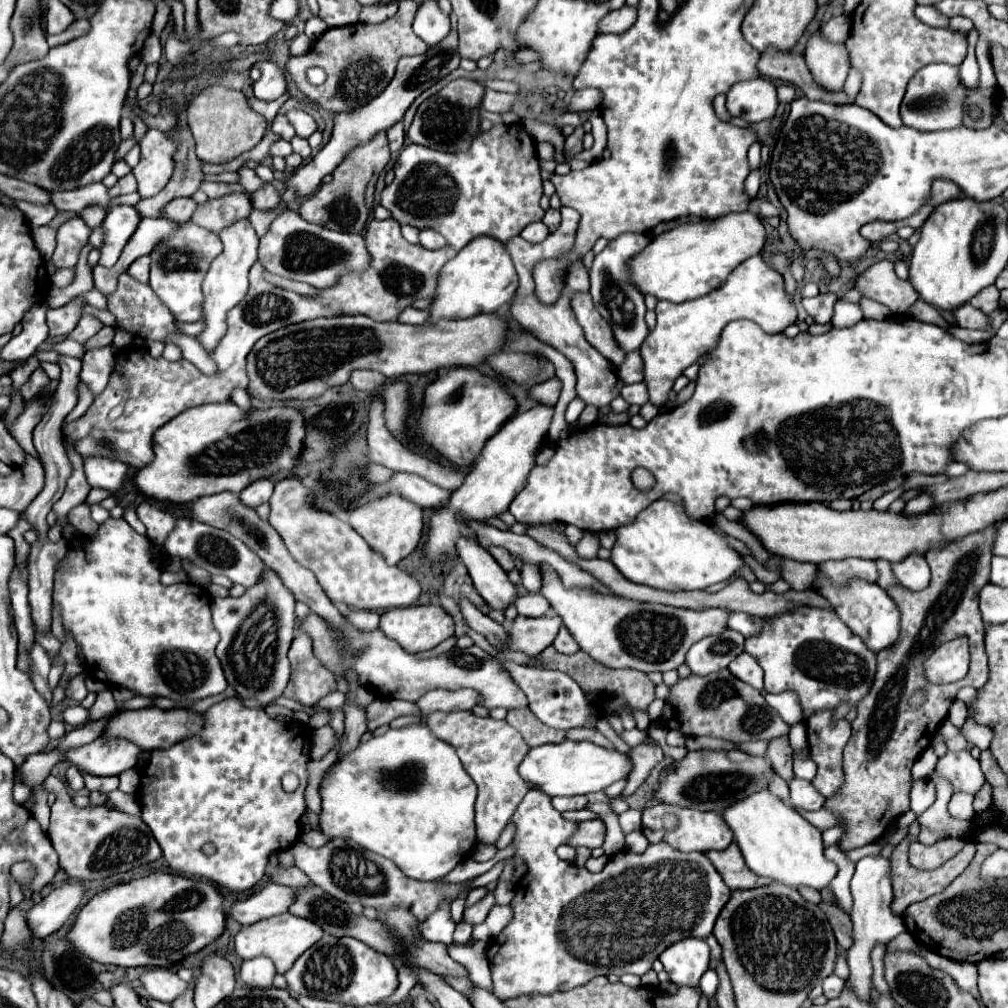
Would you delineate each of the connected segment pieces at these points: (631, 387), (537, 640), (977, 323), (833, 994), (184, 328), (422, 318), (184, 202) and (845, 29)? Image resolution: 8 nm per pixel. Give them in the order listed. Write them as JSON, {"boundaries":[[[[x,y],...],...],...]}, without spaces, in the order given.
{"boundaries":[[[[643,382],[639,384],[627,384],[623,386],[623,392],[621,392],[623,400],[627,404],[637,404],[637,406],[643,406],[649,402],[649,392],[647,392],[647,386]]],[[[517,616],[513,626],[509,628],[509,650],[519,650],[527,656],[541,654],[547,646],[553,644],[559,628],[559,616],[543,616],[543,618],[525,618]]],[[[967,302],[965,306],[959,306],[959,310],[955,308],[953,316],[955,316],[955,320],[957,320],[957,324],[959,324],[961,328],[979,330],[979,328],[987,328],[987,326],[989,326],[989,318],[987,318],[981,310],[973,308],[969,302]]],[[[831,974],[831,976],[827,976],[827,978],[823,980],[823,994],[825,994],[827,998],[837,998],[843,988],[845,988],[845,980],[841,980],[841,978],[835,976],[835,974]]],[[[203,319],[198,322],[189,324],[177,321],[177,327],[181,333],[196,338],[203,331],[205,324]]],[[[409,306],[409,308],[405,308],[405,310],[401,312],[399,320],[401,320],[401,322],[407,322],[407,324],[425,324],[429,316],[431,316],[429,310],[417,310],[417,308],[411,308],[411,306]]],[[[191,196],[189,198],[175,198],[165,206],[163,216],[171,218],[175,222],[187,222],[191,218],[195,206],[197,206],[197,202]]],[[[837,16],[821,26],[821,34],[829,42],[843,42],[843,38],[847,38],[849,34],[849,28],[851,28],[849,16]]]]}

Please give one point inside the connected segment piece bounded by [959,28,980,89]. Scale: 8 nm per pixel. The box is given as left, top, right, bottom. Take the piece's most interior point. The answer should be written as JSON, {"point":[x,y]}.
{"point":[969,70]}

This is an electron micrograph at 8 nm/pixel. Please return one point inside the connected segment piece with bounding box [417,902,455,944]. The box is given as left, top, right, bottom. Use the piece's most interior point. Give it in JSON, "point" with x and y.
{"point":[439,927]}

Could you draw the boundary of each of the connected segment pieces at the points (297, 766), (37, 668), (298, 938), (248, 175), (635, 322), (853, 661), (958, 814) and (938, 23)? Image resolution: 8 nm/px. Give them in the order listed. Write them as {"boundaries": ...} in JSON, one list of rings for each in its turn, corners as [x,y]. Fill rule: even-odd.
{"boundaries":[[[[229,696],[217,704],[213,704],[211,708],[207,708],[203,714],[203,724],[201,724],[201,730],[195,734],[195,736],[189,736],[177,744],[173,744],[169,750],[153,750],[151,752],[151,760],[147,762],[145,768],[141,768],[141,786],[139,786],[139,804],[141,804],[141,818],[143,822],[151,828],[155,840],[159,842],[161,850],[163,850],[163,858],[167,862],[167,866],[175,872],[175,874],[181,874],[181,876],[187,876],[187,878],[199,878],[199,880],[205,880],[209,884],[213,884],[217,890],[221,892],[245,892],[245,890],[251,890],[265,874],[267,870],[267,858],[271,852],[279,852],[279,850],[287,850],[291,848],[299,836],[301,836],[301,826],[299,826],[299,818],[305,810],[305,788],[307,788],[307,764],[309,764],[309,744],[311,744],[311,728],[305,726],[305,724],[299,724],[299,722],[277,722],[273,718],[267,716],[267,712],[263,708],[247,708],[239,696]],[[287,772],[295,772],[301,780],[299,788],[291,794],[283,792],[281,788],[281,776],[287,774]],[[203,844],[215,844],[215,854],[213,856],[205,856],[201,852],[201,846]]],[[[33,646],[31,650],[31,660],[33,660],[33,672],[31,672],[31,680],[35,684],[35,690],[45,698],[47,704],[51,704],[51,688],[49,688],[49,682],[47,682],[47,676],[49,676],[49,658],[47,658],[47,652],[41,648],[41,646]]],[[[281,914],[273,916],[261,922],[255,922],[251,926],[243,926],[235,936],[235,952],[237,954],[259,954],[273,960],[277,974],[285,974],[287,968],[293,966],[293,962],[309,950],[319,938],[323,936],[323,930],[315,926],[315,922],[307,922],[305,918],[295,918],[293,914]]],[[[241,166],[241,168],[237,170],[237,174],[239,174],[239,184],[241,184],[247,192],[253,192],[253,190],[257,190],[259,186],[263,186],[263,180],[261,180],[251,168],[247,168],[247,166]]],[[[625,232],[619,238],[611,240],[609,246],[595,256],[595,262],[591,266],[591,298],[599,314],[613,326],[617,342],[623,346],[625,352],[637,350],[645,336],[649,334],[647,324],[645,324],[645,302],[643,296],[633,288],[629,278],[625,278],[625,264],[629,258],[633,258],[637,252],[641,252],[647,246],[647,236],[645,234],[631,234]]],[[[797,606],[795,610],[763,618],[759,632],[745,640],[745,652],[765,670],[767,692],[793,690],[799,694],[805,718],[815,710],[833,710],[841,702],[857,704],[867,694],[877,666],[875,654],[833,610],[813,606]]],[[[957,792],[949,802],[949,814],[959,820],[971,820],[975,816],[973,796],[967,792]]],[[[917,6],[917,8],[915,8],[915,16],[917,16],[921,22],[925,22],[925,24],[929,24],[929,26],[933,26],[933,28],[947,28],[947,30],[949,30],[949,20],[947,20],[947,16],[943,16],[935,6]]]]}

